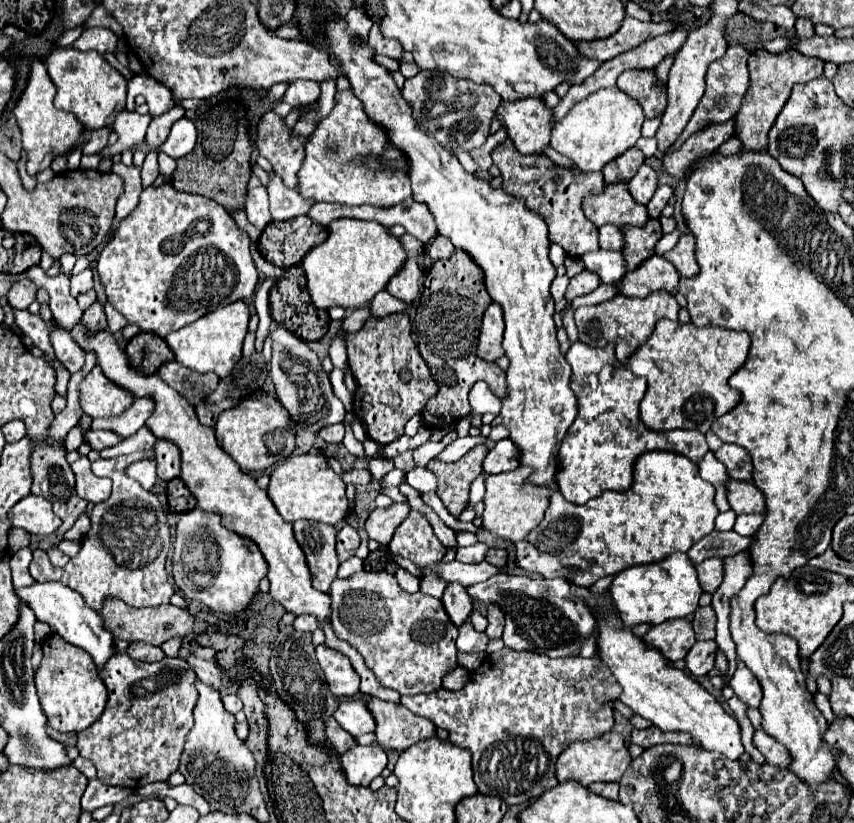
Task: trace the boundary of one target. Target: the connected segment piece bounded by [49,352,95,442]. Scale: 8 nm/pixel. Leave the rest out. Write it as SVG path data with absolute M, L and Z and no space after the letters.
M87 352L85 366L79 372L71 374L71 380L69 380L69 386L67 386L67 406L59 416L55 416L55 420L51 424L51 430L49 430L49 440L53 440L53 442L63 440L67 436L67 432L73 426L77 426L79 418L83 416L83 410L81 410L81 404L79 404L79 384L91 368L95 368L95 354Z

